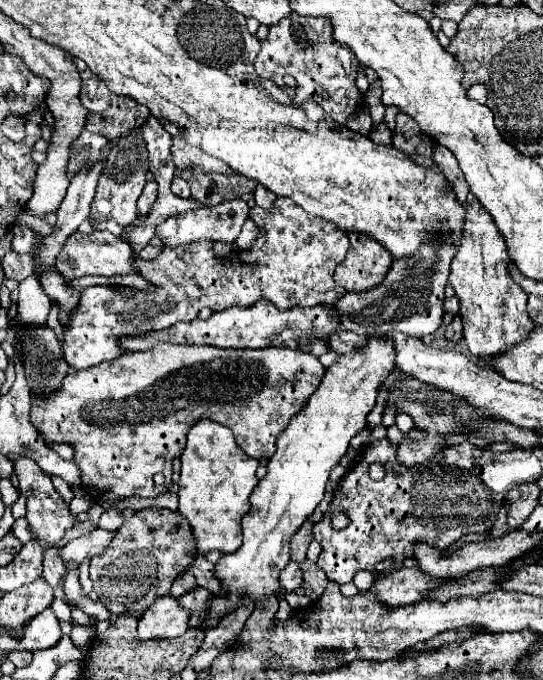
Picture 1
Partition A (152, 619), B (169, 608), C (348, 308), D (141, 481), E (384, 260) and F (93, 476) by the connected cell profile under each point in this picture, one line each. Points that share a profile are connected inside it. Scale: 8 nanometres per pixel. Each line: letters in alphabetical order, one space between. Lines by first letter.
A B
C
D F
E

